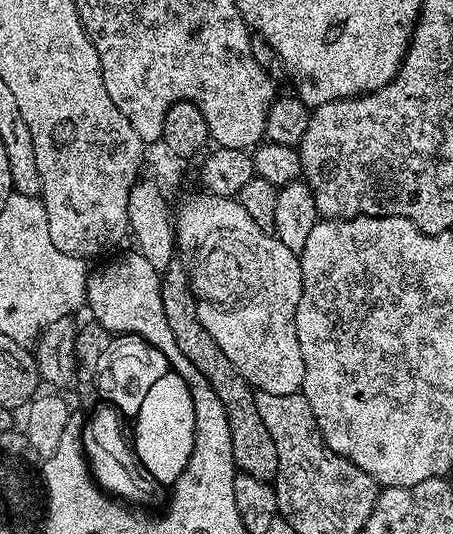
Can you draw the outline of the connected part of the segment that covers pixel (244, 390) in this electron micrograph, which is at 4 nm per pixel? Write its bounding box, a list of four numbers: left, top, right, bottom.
[161,262,279,481]

